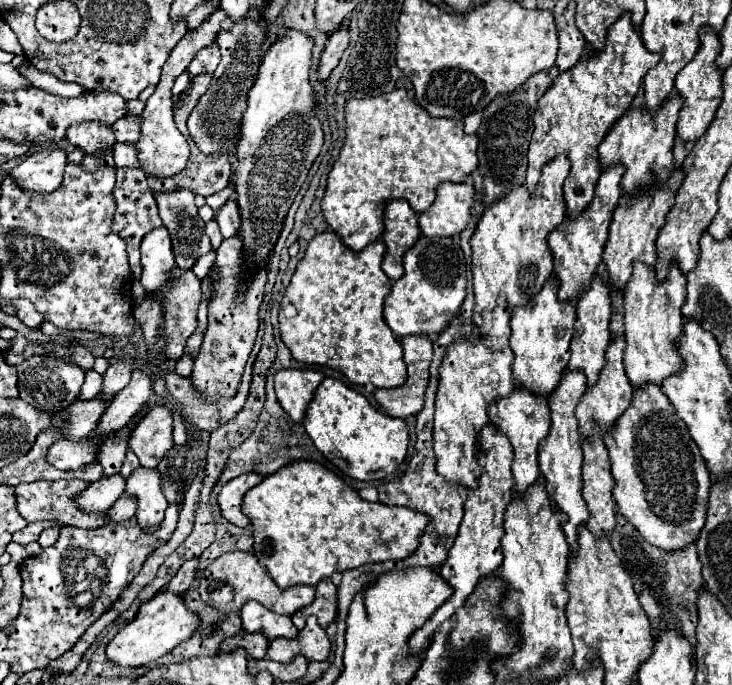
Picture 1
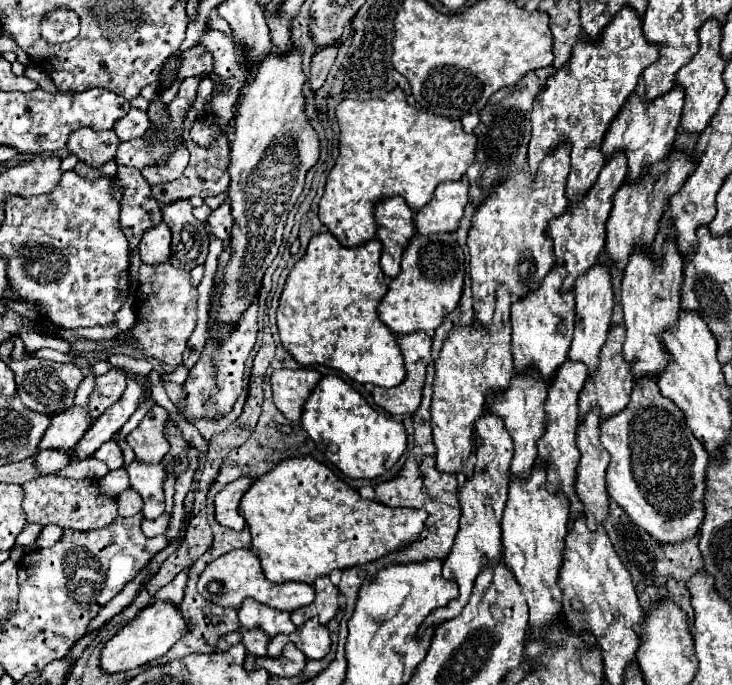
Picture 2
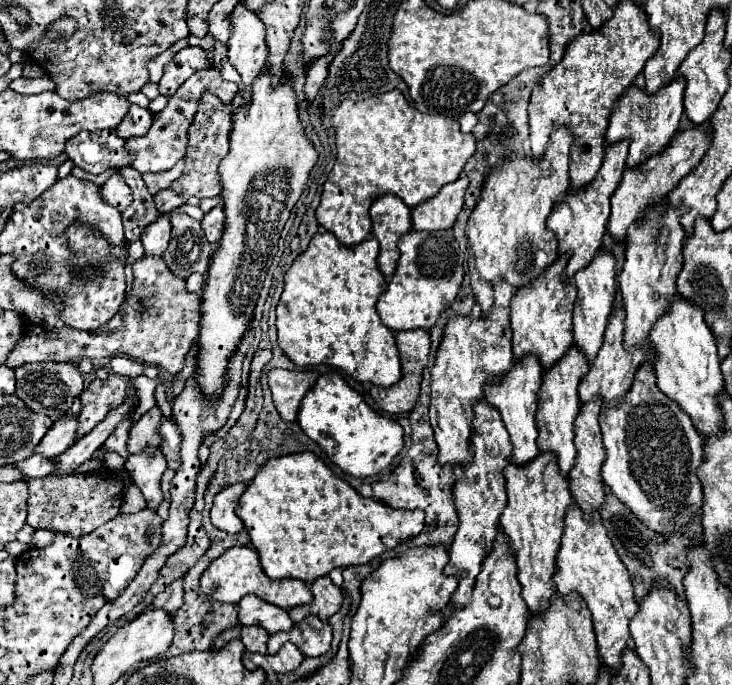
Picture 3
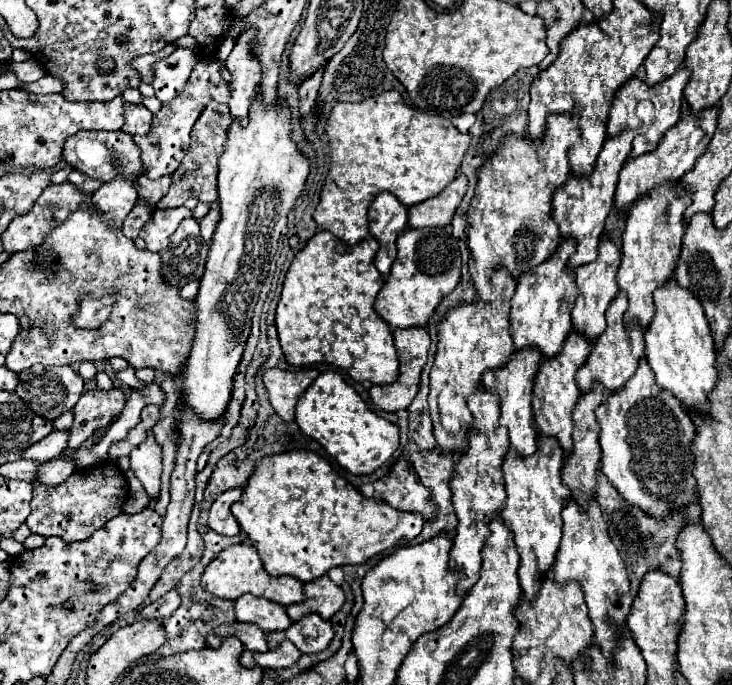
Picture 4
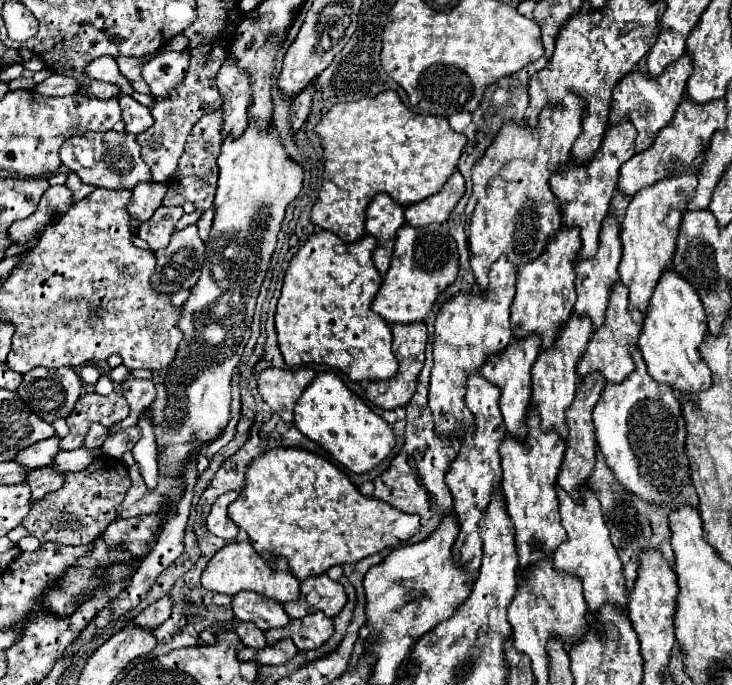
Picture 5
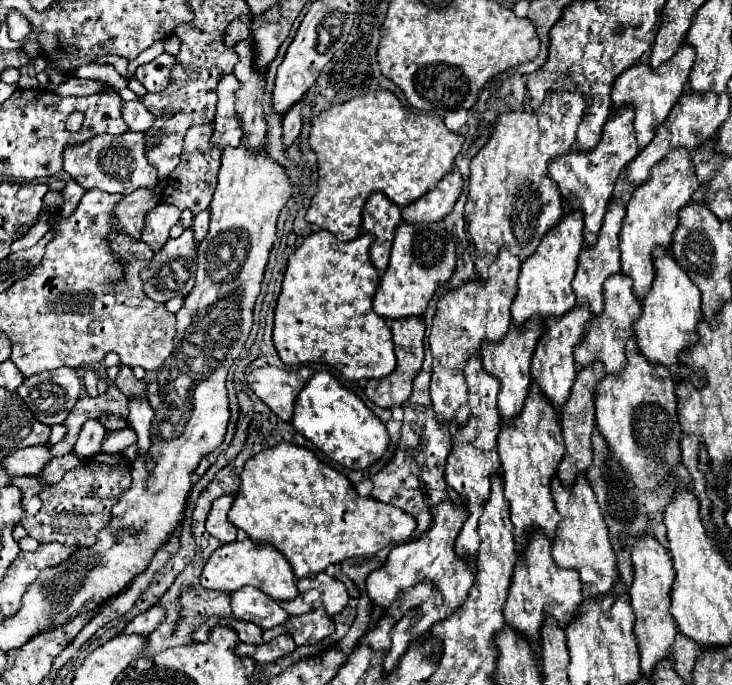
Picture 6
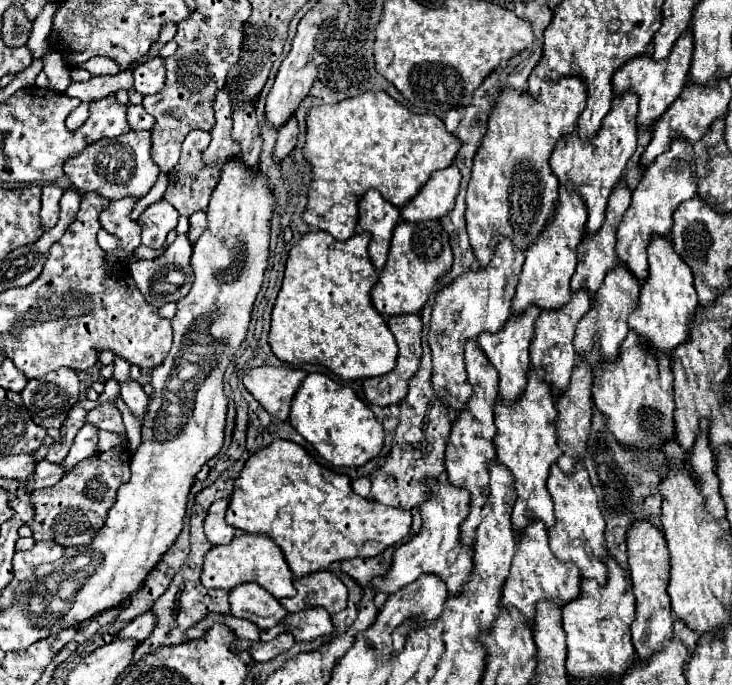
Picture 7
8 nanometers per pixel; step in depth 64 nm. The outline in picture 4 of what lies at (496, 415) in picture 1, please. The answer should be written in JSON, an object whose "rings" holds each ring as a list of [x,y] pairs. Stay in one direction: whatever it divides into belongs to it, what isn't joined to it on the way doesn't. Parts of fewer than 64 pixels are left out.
{"rings":[[[524,348],[520,352],[514,352],[510,362],[500,368],[500,370],[490,370],[484,372],[482,386],[500,398],[500,424],[508,428],[508,438],[512,448],[520,456],[532,456],[538,448],[538,436],[534,428],[534,418],[532,418],[532,396],[534,396],[534,378],[540,368],[542,354],[536,348]]]}

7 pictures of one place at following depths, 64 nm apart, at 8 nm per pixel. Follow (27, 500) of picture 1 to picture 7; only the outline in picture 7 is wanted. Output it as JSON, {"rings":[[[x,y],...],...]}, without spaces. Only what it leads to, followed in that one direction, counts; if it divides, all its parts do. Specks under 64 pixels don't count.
{"rings":[[[116,446],[108,452],[100,452],[90,456],[88,460],[82,460],[80,464],[76,464],[76,468],[72,468],[72,472],[64,474],[64,478],[50,488],[42,488],[42,490],[34,490],[32,492],[32,504],[36,506],[36,516],[28,522],[34,540],[52,540],[60,546],[84,546],[92,542],[92,536],[96,536],[96,532],[104,526],[106,514],[110,510],[110,506],[116,500],[116,492],[122,484],[126,484],[130,480],[130,452],[126,446]]]}

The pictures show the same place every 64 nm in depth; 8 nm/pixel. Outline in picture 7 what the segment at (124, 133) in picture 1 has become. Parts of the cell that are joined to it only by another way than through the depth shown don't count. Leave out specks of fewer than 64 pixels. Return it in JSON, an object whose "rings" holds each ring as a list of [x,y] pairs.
{"rings":[[[130,104],[126,118],[128,118],[128,124],[130,124],[132,130],[150,130],[154,126],[154,116],[150,116],[144,110],[144,106]]]}

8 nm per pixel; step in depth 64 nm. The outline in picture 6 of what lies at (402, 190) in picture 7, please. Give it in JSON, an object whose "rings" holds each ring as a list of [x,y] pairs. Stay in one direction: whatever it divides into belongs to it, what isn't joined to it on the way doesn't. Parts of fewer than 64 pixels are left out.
{"rings":[[[380,90],[312,118],[310,144],[318,156],[320,178],[306,220],[350,242],[360,236],[362,208],[372,192],[384,192],[400,208],[416,202],[454,168],[464,136],[450,132],[442,118],[408,112],[392,92]]]}

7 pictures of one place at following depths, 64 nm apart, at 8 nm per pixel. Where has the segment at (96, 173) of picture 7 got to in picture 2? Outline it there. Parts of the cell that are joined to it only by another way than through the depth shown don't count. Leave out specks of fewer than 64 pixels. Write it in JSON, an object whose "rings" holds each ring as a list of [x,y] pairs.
{"rings":[[[78,128],[68,138],[68,150],[86,164],[100,168],[104,162],[114,158],[120,140],[112,130],[96,132],[92,128]]]}

